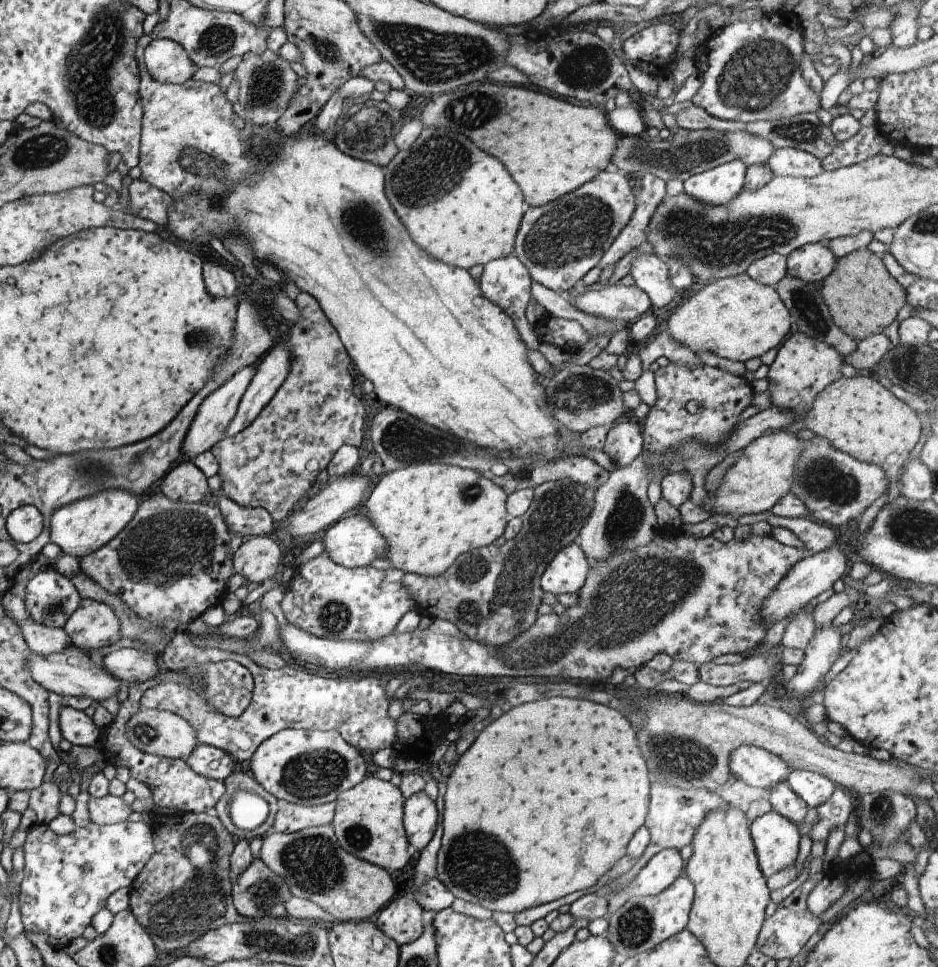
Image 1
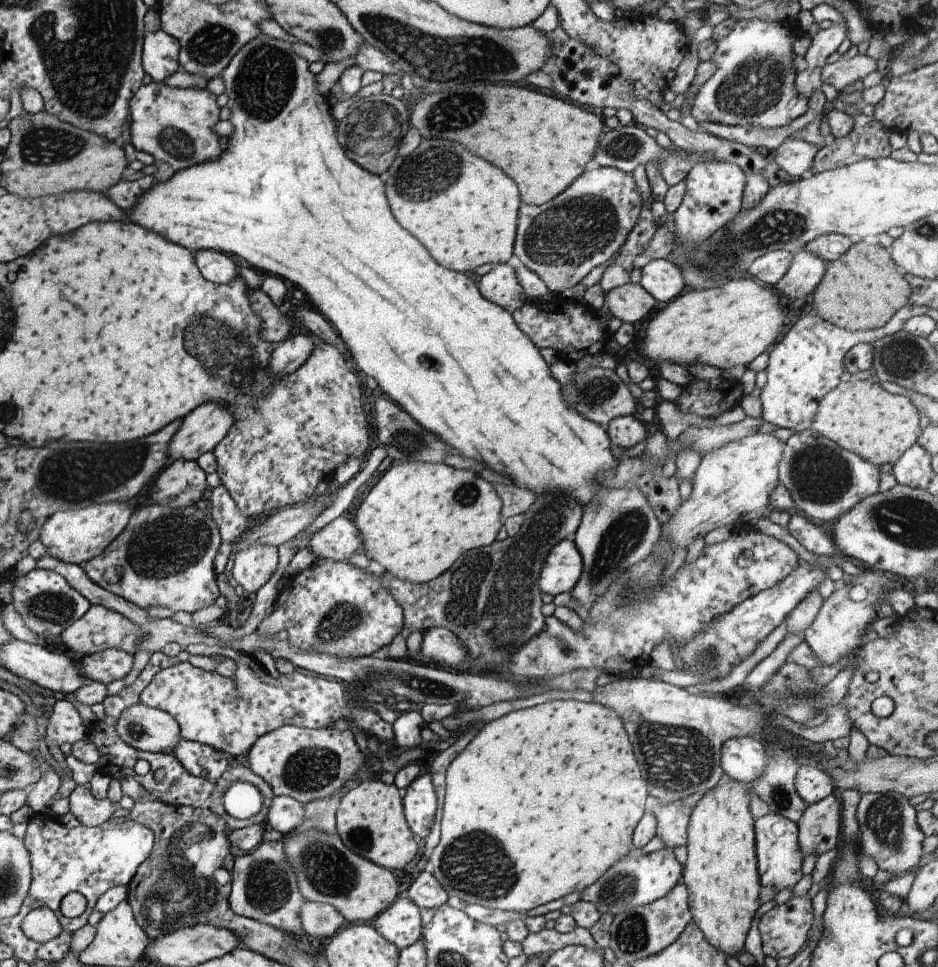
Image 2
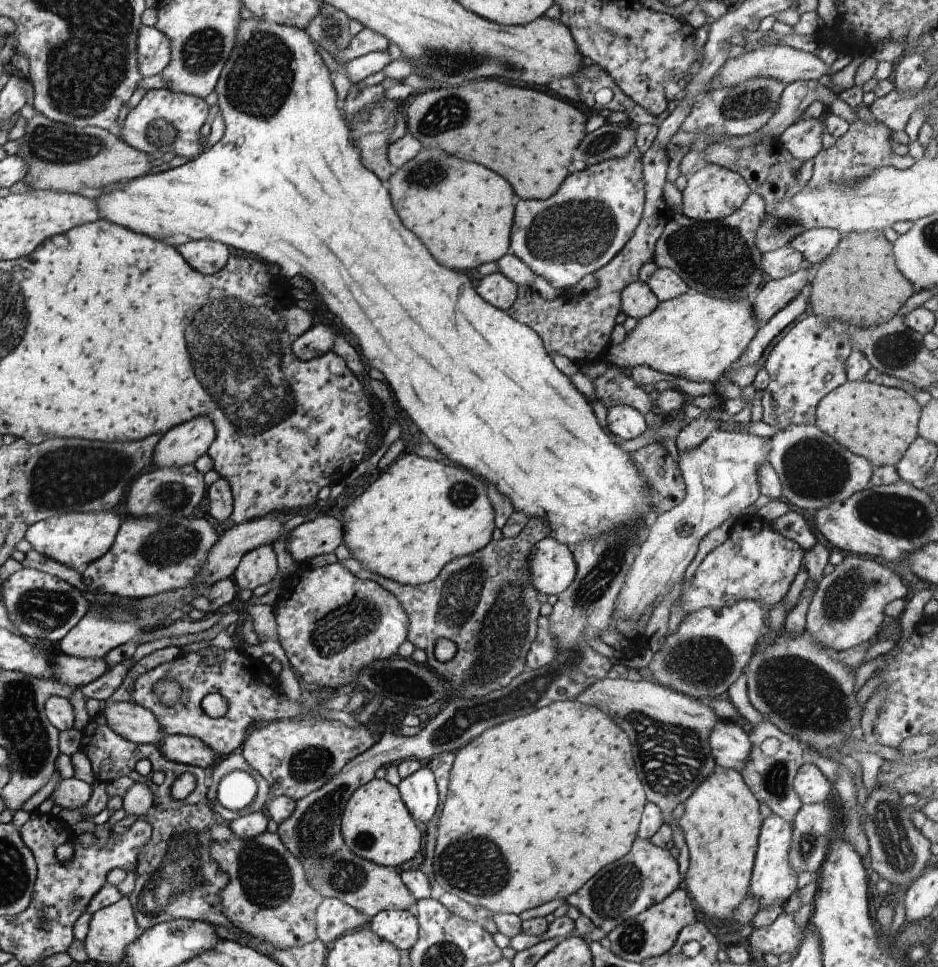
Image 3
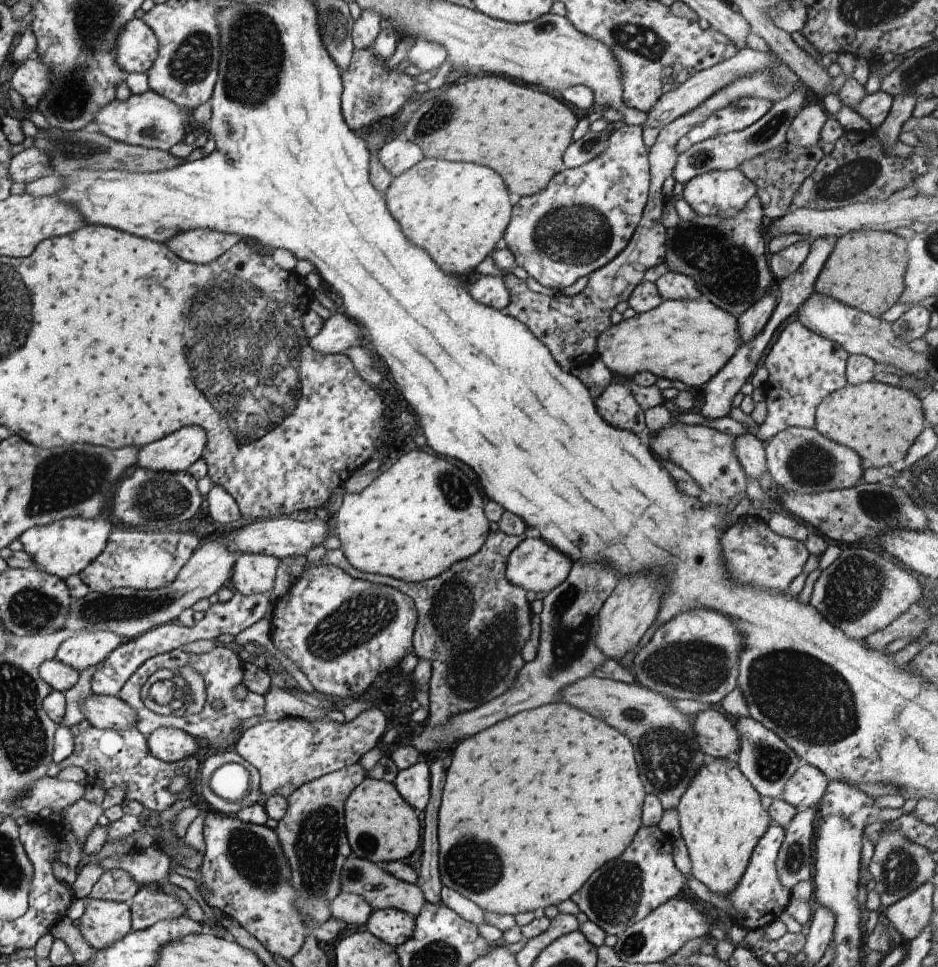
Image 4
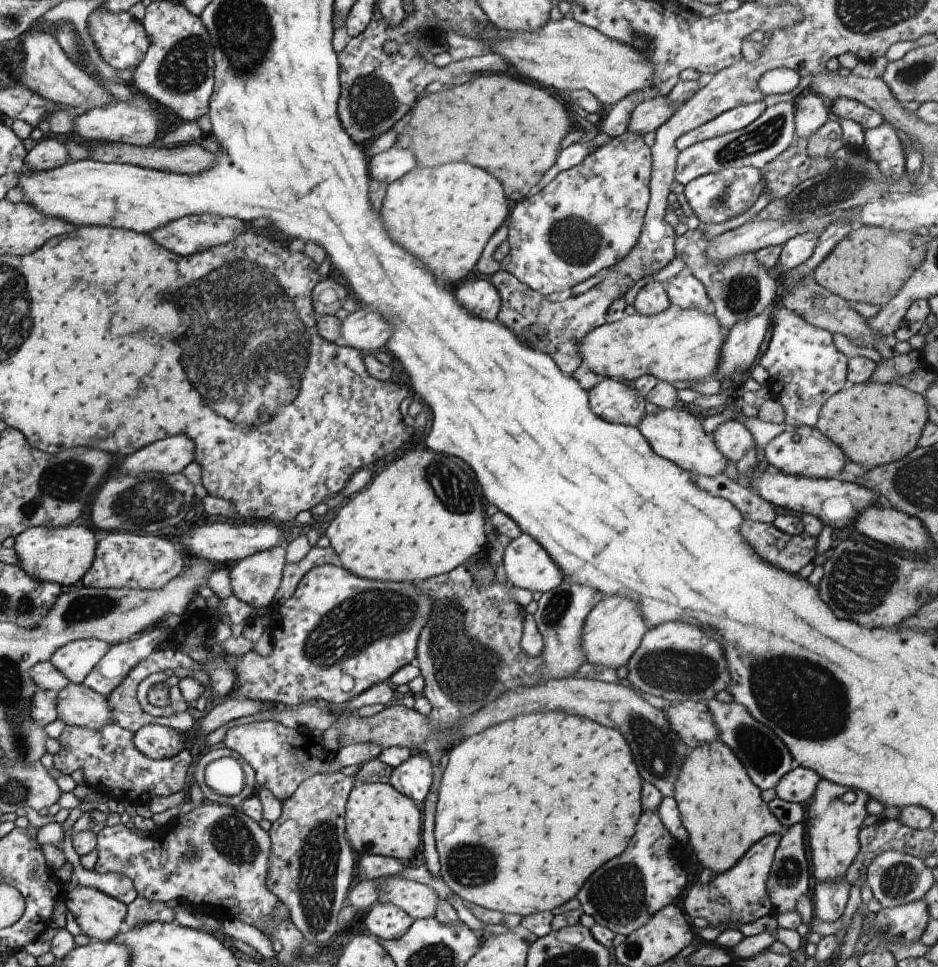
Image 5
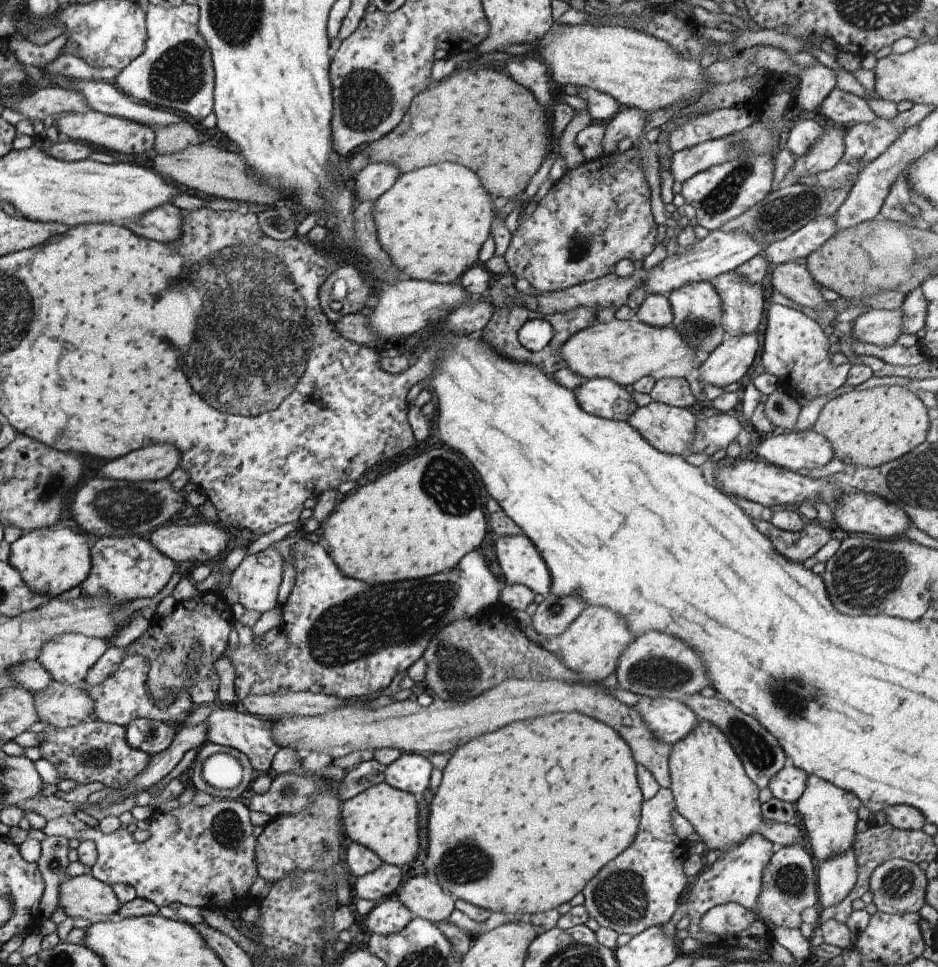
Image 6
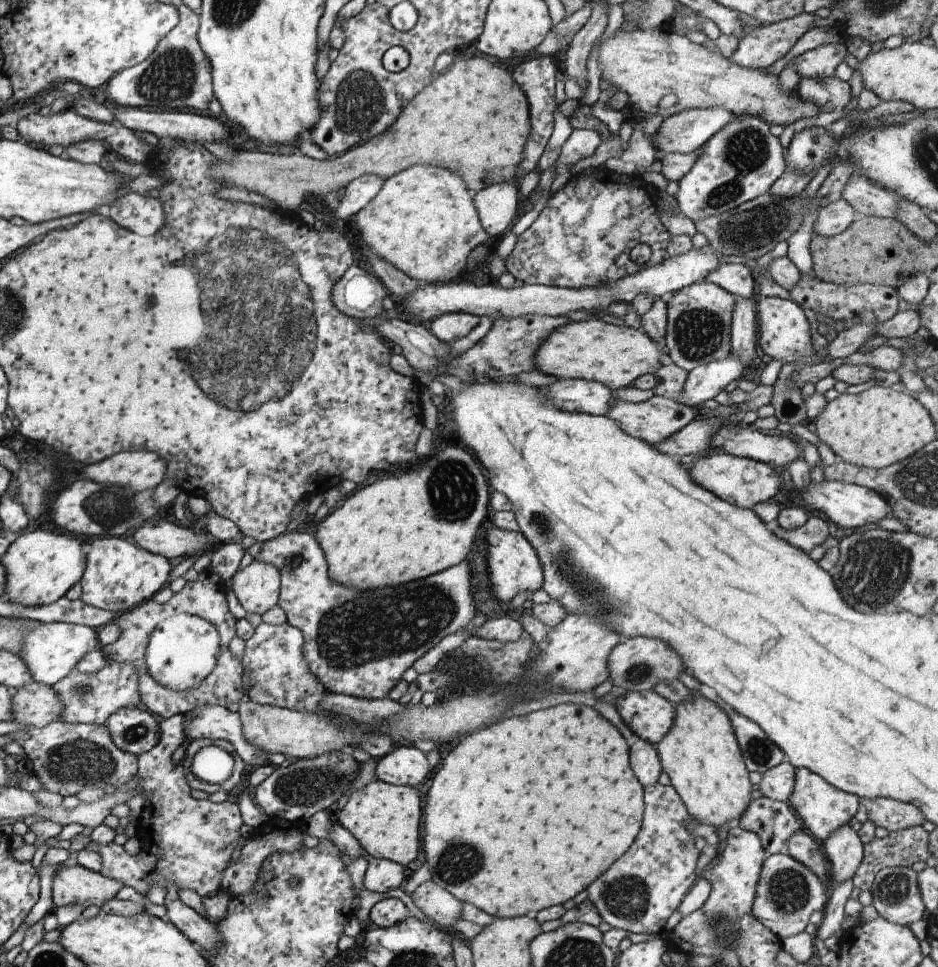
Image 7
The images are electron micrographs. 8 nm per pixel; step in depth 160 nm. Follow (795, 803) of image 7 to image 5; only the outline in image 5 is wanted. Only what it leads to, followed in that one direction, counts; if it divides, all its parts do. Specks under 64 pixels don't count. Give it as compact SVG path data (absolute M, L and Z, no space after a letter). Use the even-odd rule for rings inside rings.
M820 779L817 787L805 805L808 828L808 842L812 852L814 876L818 881L845 880L846 869L853 863L860 850L859 832L868 815L866 804L869 796L855 788L848 788L828 779Z

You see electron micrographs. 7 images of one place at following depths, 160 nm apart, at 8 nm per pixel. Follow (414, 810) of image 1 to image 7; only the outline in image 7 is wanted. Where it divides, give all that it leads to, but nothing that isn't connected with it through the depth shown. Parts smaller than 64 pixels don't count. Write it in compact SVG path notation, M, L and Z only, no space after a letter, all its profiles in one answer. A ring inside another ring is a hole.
M406 744L396 745L389 755L377 759L375 766L376 779L393 785L416 787L428 772L425 752Z

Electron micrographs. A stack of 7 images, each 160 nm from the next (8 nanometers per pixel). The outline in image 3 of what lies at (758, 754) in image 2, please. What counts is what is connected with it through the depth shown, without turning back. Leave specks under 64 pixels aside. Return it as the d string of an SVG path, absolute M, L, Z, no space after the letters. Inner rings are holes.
M720 719L709 734L709 746L714 766L740 772L749 759L752 743L738 723Z

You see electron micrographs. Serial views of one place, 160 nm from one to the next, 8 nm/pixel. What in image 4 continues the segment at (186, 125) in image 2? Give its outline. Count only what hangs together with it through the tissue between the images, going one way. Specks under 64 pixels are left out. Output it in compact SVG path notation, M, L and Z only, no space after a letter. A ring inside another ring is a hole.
M149 88L142 94L130 95L125 101L113 100L112 103L97 112L94 122L98 124L99 131L112 140L168 151L172 146L181 142L182 137L187 134L184 122L192 111L170 101L167 97L160 96Z

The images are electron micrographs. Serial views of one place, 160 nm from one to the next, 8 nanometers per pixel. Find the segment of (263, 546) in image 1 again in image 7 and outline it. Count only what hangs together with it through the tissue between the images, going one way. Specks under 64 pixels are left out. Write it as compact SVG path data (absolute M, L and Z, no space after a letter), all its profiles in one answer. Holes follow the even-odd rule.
M254 560L232 578L232 589L246 612L263 615L278 604L281 576L275 566Z

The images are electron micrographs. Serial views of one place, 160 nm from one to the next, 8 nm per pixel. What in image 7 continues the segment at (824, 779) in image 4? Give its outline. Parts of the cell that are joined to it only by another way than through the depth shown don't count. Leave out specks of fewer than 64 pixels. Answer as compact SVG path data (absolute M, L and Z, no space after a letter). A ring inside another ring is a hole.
M784 760L761 774L758 788L765 797L786 802L794 788L795 774L795 766L790 761Z

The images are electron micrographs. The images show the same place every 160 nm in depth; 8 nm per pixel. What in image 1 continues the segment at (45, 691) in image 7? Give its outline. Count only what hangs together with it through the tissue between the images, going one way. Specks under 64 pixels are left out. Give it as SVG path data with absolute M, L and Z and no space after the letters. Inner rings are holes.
M140 706L139 711L127 722L128 740L143 753L186 761L199 744L195 728L180 715L170 711L149 709Z

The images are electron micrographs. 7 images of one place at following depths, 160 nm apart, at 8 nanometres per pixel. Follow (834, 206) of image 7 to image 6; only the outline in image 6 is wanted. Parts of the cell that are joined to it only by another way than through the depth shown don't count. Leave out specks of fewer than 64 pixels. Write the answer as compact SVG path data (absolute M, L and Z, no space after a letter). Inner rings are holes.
M812 216L812 220L802 225L795 233L784 240L770 243L757 256L763 256L772 267L788 261L806 259L811 252L818 250L837 232L834 216Z

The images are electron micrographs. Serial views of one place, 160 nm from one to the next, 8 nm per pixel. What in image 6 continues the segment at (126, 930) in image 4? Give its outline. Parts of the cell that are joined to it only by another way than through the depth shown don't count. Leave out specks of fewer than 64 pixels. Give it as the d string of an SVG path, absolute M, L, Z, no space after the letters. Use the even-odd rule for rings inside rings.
M92 872L73 875L59 886L59 903L68 917L88 918L116 913L121 907L111 885L98 880Z

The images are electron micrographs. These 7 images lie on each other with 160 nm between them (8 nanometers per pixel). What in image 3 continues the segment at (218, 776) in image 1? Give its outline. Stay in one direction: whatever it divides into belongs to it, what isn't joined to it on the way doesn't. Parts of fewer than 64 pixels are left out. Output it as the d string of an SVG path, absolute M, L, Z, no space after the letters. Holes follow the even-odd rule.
M166 735L160 742L161 752L172 762L199 766L210 770L214 764L215 752L199 738L188 735Z

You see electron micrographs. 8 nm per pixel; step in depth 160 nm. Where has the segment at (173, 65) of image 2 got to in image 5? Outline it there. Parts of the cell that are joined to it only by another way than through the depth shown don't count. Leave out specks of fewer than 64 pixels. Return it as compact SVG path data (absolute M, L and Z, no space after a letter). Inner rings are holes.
M105 6L95 8L87 18L87 27L98 54L115 70L124 70L124 68L133 70L144 60L149 50L151 41L145 25L132 17L129 11L111 13Z

